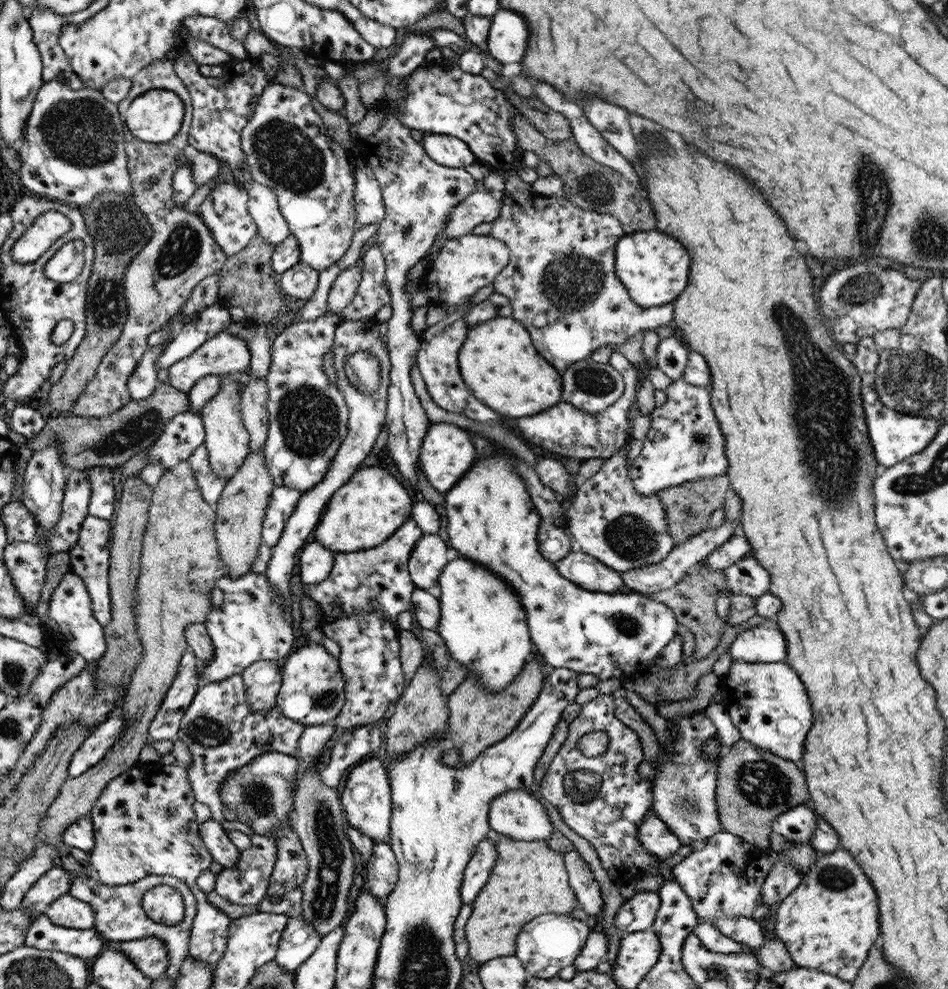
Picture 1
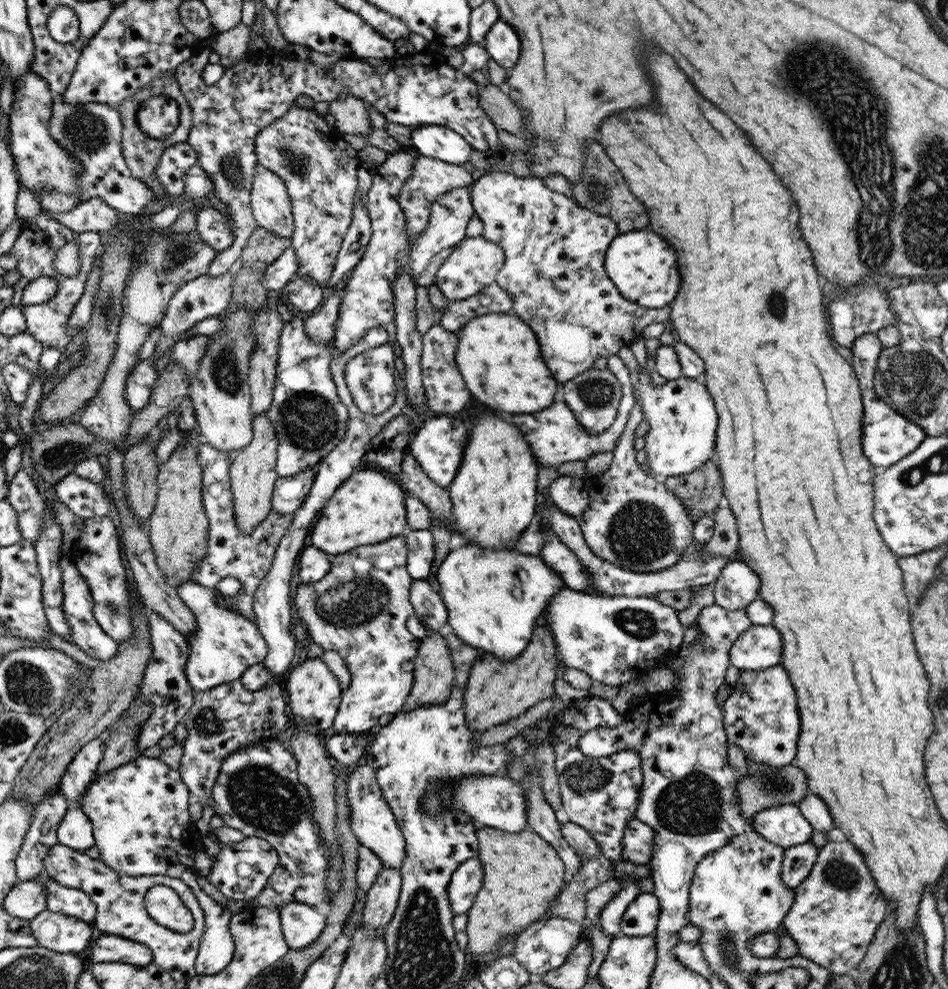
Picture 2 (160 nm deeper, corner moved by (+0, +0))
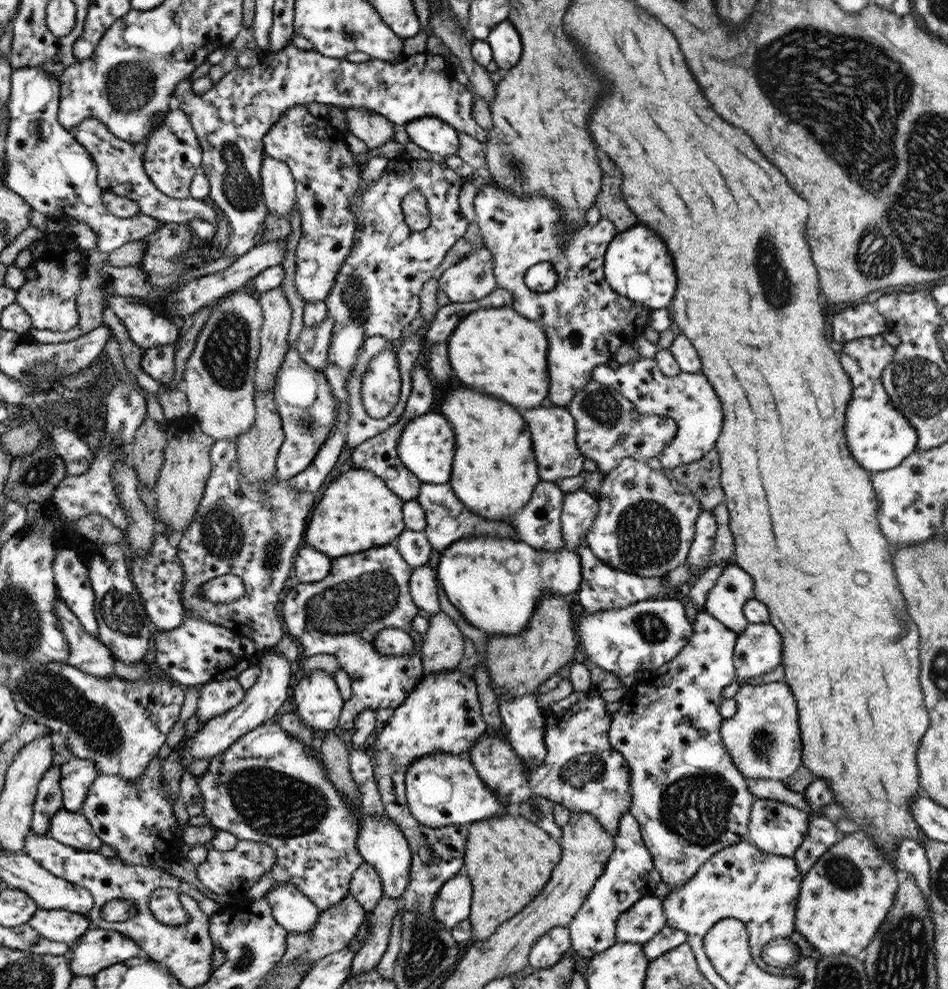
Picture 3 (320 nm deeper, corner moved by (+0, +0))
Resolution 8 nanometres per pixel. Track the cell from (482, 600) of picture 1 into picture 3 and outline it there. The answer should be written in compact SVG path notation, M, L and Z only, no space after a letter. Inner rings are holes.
M476 535L468 538L461 538L442 551L437 567L437 578L448 597L448 601L460 612L466 622L484 632L488 639L491 639L494 636L518 636L520 632L524 632L526 626L528 626L528 622L530 622L530 618L532 618L532 614L534 614L534 610L536 610L536 604L540 602L540 597L548 596L548 594L552 594L552 596L566 596L578 591L580 581L583 577L581 570L581 558L576 551L571 551L566 548L559 550L557 553L552 551L539 551L519 539Z

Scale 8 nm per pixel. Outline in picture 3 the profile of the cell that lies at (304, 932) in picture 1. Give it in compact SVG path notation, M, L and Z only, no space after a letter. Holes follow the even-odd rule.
M274 885L265 896L274 917L288 932L308 932L318 920L321 910L296 885Z

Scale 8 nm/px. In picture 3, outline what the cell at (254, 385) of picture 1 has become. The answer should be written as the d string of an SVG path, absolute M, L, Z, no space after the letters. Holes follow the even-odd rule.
M280 286L256 295L262 305L261 351L256 371L256 392L273 392L277 374L289 350L287 336L292 308Z

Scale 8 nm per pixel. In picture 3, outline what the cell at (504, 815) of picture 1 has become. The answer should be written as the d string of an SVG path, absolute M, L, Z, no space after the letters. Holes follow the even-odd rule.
M433 752L413 760L407 768L405 795L414 818L430 828L469 825L498 816L506 810L496 793L478 776L468 753Z

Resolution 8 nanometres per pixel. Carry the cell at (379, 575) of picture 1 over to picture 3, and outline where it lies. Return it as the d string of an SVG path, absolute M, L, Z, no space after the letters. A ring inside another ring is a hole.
M386 544L382 548L372 548L368 552L357 552L356 556L344 556L340 560L332 560L332 570L330 574L320 581L310 582L310 583L299 583L295 588L292 588L288 592L288 596L284 598L284 603L282 603L283 618L285 628L288 630L288 635L293 636L300 642L300 653L301 659L306 657L315 656L318 654L330 654L336 656L338 660L339 668L344 670L344 673L350 677L351 680L351 691L352 696L350 700L346 700L344 703L343 714L341 714L341 719L339 722L340 730L350 730L354 728L354 718L358 712L362 710L374 710L378 712L380 709L393 708L400 706L404 702L404 699L410 694L411 690L417 685L417 682L422 678L422 658L420 658L420 653L422 652L422 643L424 643L423 635L420 635L413 628L413 619L416 615L420 614L419 609L415 606L414 601L410 595L409 580L411 575L412 567L402 558L402 555L398 552L397 547L393 544ZM384 628L396 628L396 630L404 630L406 634L410 634L412 642L414 642L414 648L412 652L408 655L382 655L381 652L377 652L374 646L374 638L380 630Z

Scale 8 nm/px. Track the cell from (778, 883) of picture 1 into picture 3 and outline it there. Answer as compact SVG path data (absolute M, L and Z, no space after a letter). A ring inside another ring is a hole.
M828 817L809 818L805 840L794 856L800 874L808 874L816 861L840 839L842 834L834 824L835 820Z

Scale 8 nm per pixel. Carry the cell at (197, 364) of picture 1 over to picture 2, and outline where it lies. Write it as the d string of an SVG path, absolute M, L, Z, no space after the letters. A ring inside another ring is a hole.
M195 336L178 340L173 346L171 360L180 363L186 371L187 379L190 380L196 371L199 371L199 362L207 349L209 337Z

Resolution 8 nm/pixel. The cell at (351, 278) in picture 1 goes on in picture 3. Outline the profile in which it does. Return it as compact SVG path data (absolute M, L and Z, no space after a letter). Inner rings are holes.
M328 314L320 324L304 326L295 344L303 360L316 370L325 369L333 328L334 319Z

